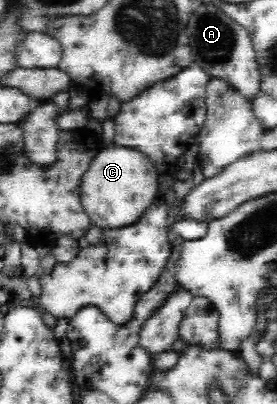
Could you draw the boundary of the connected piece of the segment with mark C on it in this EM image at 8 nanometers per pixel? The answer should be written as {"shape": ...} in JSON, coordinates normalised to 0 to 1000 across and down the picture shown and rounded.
{"shape":[[[412,351],[368,359],[296,433],[289,502],[332,559],[412,569],[480,557],[502,532],[574,493],[578,446],[567,416],[520,379]]]}

